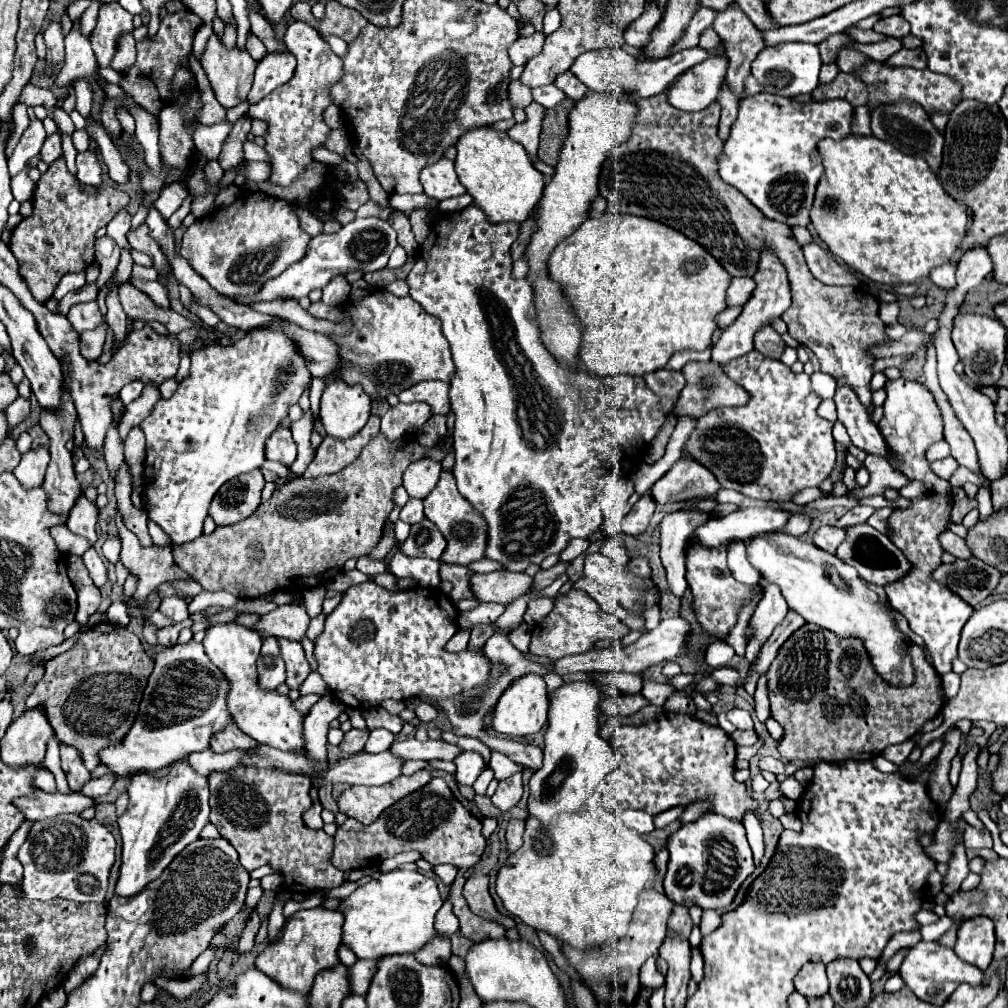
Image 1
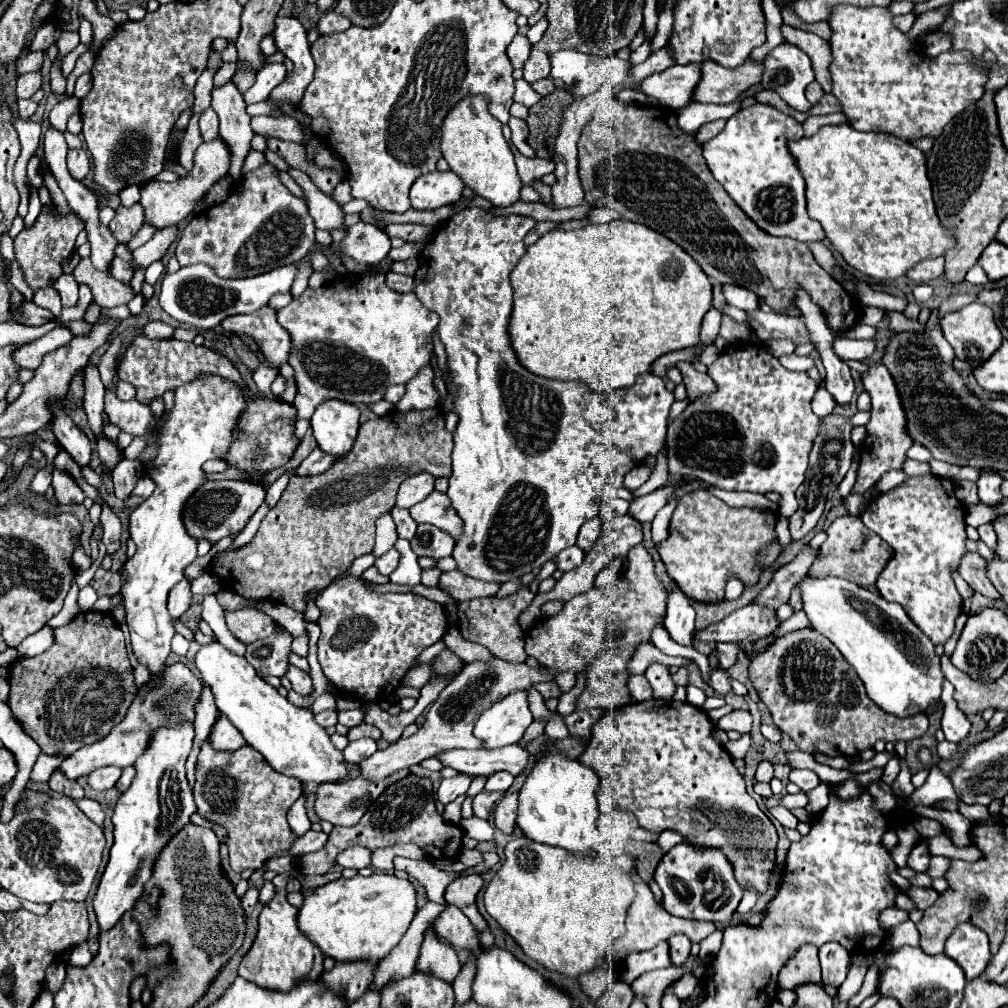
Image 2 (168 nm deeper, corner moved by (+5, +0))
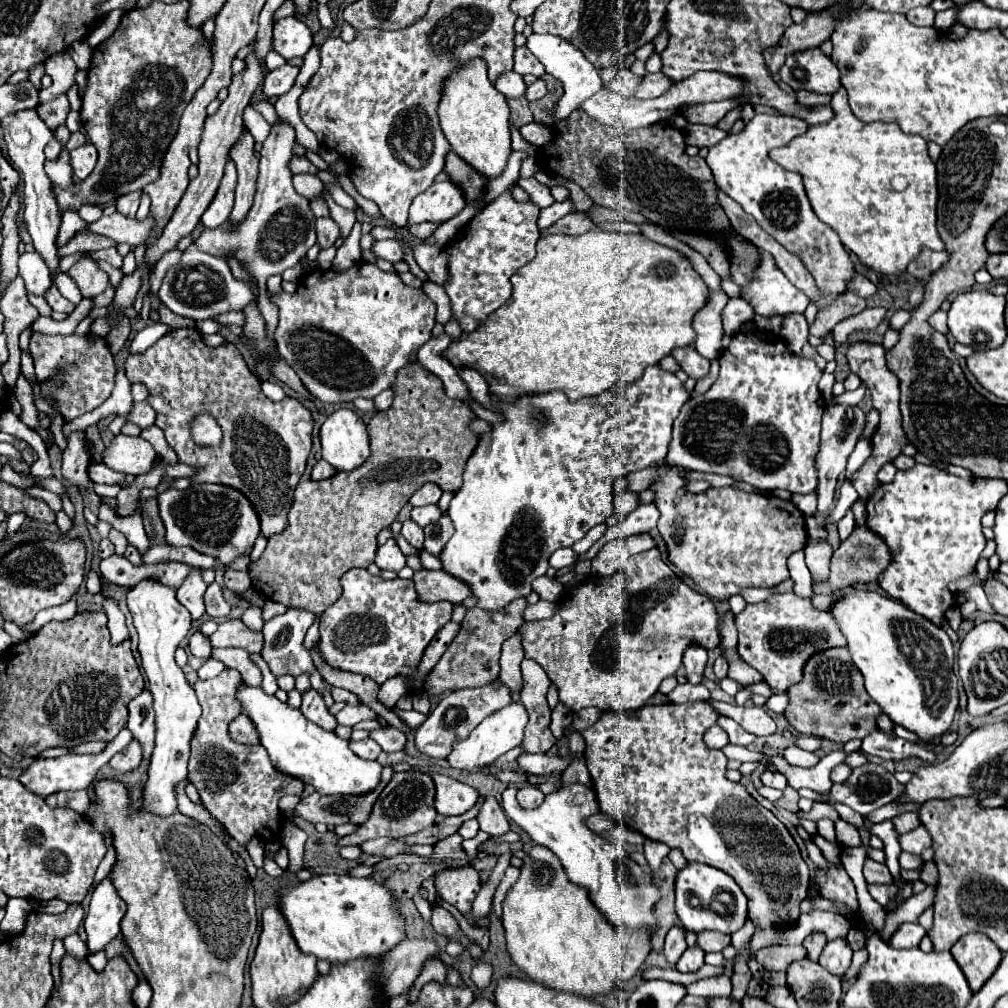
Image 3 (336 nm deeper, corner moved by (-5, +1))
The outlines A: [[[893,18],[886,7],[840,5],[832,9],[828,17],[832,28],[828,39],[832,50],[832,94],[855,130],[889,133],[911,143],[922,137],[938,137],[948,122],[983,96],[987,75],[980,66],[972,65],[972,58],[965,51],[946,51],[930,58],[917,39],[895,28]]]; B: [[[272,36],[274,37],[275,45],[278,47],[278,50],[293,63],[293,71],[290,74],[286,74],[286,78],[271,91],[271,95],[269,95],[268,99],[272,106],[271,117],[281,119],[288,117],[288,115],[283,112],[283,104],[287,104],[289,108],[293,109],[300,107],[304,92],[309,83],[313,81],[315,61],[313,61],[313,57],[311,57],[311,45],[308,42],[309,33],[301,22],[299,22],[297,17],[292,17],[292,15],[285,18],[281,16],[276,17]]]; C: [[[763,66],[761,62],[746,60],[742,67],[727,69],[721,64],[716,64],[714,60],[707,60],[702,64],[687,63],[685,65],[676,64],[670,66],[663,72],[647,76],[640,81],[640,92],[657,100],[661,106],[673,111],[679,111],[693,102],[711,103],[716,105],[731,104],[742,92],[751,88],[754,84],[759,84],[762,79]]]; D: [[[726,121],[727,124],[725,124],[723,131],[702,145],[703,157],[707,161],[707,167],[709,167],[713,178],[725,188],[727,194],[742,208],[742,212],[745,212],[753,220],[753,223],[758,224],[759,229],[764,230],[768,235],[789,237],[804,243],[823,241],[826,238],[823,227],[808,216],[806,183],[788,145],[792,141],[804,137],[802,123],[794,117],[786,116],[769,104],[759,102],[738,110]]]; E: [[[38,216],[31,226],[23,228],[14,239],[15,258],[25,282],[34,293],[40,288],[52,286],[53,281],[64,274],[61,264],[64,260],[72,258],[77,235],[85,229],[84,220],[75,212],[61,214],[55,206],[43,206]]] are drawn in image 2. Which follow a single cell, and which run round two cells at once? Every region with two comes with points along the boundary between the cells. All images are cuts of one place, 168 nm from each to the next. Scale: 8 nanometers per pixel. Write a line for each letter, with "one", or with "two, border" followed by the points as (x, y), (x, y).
A: one
B: one
C: two, border (702, 64), (700, 66), (699, 81), (695, 85), (692, 94), (692, 97), (696, 100)
D: one
E: one

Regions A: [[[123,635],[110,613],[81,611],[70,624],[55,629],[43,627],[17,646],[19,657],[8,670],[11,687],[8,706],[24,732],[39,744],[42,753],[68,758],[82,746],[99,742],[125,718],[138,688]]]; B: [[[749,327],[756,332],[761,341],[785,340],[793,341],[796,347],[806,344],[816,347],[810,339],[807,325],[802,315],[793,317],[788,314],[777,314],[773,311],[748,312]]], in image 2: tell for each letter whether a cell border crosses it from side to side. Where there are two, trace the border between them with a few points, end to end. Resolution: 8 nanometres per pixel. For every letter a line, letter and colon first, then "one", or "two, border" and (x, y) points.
A: two, border (54, 629), (54, 640), (46, 650), (30, 657), (18, 658)
B: one

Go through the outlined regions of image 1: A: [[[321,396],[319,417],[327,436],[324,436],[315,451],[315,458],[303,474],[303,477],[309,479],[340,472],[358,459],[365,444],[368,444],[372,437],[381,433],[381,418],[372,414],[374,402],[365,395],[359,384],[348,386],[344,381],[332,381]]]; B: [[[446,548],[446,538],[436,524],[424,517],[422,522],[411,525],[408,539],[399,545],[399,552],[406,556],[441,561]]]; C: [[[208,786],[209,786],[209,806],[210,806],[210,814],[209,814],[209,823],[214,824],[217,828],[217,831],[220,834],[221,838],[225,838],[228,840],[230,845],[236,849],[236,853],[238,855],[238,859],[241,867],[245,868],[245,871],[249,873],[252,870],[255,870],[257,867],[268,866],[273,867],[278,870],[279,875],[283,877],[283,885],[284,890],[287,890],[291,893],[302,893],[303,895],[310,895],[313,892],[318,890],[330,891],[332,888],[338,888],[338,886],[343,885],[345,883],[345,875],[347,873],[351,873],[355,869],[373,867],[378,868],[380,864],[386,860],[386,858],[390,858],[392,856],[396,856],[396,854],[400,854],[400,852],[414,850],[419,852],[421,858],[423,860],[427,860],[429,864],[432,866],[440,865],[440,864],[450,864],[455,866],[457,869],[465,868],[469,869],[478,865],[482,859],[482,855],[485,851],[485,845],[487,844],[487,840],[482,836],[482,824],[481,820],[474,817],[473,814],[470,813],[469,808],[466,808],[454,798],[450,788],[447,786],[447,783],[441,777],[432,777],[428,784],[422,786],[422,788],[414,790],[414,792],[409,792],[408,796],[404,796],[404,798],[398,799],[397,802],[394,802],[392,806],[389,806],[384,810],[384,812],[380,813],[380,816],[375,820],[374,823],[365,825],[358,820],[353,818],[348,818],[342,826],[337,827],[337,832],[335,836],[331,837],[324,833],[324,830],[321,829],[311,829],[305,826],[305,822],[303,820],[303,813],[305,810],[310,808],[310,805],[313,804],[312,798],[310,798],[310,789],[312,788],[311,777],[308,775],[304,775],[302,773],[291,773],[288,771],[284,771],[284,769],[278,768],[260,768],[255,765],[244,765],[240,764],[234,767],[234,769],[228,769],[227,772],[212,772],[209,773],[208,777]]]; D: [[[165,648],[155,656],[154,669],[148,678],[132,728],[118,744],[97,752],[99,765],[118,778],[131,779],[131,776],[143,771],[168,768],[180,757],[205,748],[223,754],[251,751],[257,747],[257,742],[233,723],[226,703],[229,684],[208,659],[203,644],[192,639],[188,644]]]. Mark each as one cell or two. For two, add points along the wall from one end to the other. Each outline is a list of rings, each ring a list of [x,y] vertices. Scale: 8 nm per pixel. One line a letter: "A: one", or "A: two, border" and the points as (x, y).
A: two, border (371, 413), (363, 426), (350, 437), (338, 439), (327, 435)
B: one
C: two, border (333, 836), (332, 849), (328, 860), (345, 874)
D: two, border (232, 723), (228, 722), (208, 740), (209, 747)

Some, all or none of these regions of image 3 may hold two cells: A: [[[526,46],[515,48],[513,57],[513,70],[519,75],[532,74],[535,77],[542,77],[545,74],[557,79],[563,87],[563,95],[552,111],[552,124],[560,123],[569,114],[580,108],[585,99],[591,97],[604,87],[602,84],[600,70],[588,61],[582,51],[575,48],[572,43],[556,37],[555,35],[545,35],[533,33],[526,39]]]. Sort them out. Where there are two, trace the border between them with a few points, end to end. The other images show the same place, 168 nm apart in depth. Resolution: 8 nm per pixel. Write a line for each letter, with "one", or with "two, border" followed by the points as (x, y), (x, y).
A: two, border (526, 45), (526, 48), (538, 60), (546, 73)

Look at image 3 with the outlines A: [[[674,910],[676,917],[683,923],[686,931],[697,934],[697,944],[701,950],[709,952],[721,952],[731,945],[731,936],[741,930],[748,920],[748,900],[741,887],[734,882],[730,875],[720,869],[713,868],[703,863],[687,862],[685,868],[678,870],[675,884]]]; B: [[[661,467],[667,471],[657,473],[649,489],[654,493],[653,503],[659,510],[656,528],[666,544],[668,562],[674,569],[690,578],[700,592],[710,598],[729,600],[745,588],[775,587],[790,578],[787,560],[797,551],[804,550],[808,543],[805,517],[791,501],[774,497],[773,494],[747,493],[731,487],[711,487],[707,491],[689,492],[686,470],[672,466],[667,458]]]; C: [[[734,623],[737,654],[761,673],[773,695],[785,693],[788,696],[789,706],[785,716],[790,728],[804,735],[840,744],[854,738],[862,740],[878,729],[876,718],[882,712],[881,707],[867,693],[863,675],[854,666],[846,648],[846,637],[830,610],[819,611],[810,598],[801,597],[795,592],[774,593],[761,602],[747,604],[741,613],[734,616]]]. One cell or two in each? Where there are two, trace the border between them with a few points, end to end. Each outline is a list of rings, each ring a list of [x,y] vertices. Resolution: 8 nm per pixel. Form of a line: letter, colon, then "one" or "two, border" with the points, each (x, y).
A: two, border (697, 934), (702, 930), (715, 930), (730, 936)
B: one
C: two, border (845, 647), (831, 647), (815, 652), (804, 664), (800, 681), (794, 683), (787, 693)

